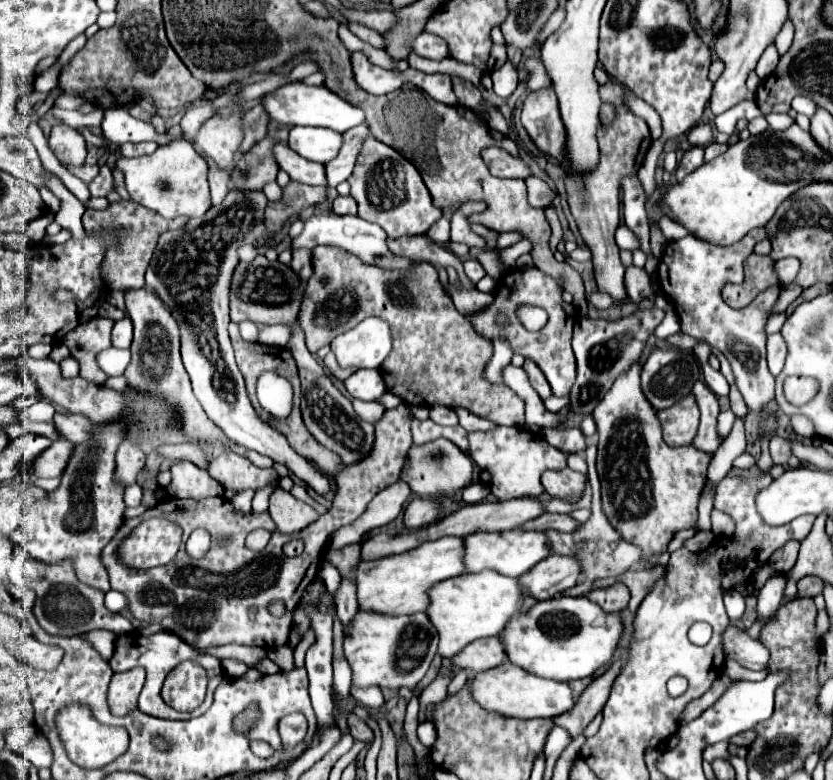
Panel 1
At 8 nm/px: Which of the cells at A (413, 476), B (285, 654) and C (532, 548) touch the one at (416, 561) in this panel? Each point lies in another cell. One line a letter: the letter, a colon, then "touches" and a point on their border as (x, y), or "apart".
A: apart
B: apart
C: touches (464, 555)

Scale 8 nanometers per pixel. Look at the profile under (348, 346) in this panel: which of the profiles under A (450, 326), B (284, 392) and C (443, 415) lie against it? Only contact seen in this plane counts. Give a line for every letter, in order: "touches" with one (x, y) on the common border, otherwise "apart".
A: touches (363, 320)
B: apart
C: apart

